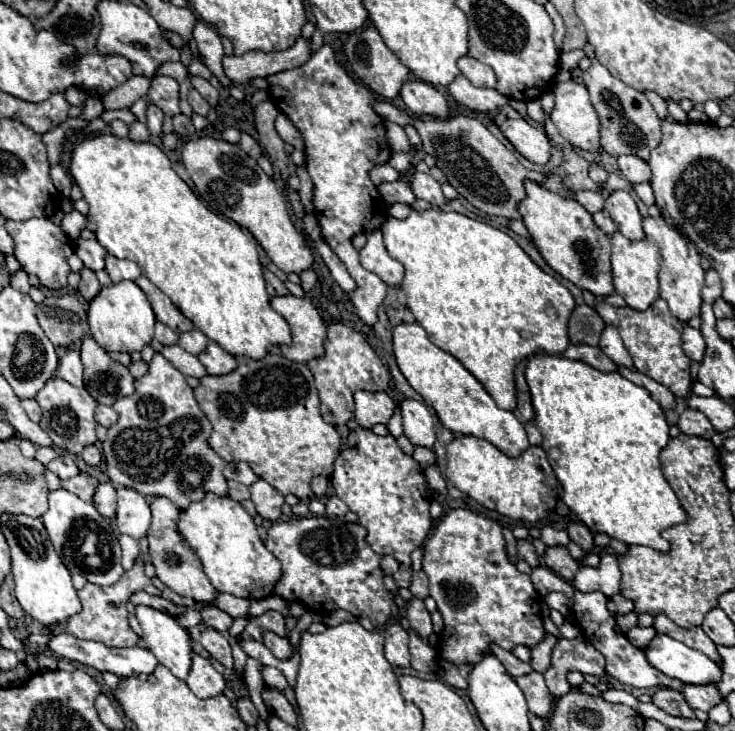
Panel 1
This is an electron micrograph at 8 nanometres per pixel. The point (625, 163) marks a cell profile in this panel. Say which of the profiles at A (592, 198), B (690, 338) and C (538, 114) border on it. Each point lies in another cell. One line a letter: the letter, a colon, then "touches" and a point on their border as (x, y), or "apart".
A: apart
B: apart
C: apart

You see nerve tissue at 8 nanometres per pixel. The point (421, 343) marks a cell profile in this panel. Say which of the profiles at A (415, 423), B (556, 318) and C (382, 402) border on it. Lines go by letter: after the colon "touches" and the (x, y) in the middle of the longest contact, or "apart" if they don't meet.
A: touches (431, 409)
B: touches (463, 367)
C: apart

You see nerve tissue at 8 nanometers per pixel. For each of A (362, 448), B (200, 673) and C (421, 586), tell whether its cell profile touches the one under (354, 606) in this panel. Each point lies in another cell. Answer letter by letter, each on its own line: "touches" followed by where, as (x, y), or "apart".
A: touches (367, 540)
B: apart
C: apart

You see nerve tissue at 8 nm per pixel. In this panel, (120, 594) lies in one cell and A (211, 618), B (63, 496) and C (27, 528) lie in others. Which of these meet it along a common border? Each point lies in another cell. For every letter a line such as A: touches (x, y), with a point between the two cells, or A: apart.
A: apart
B: touches (106, 585)
C: touches (78, 611)

